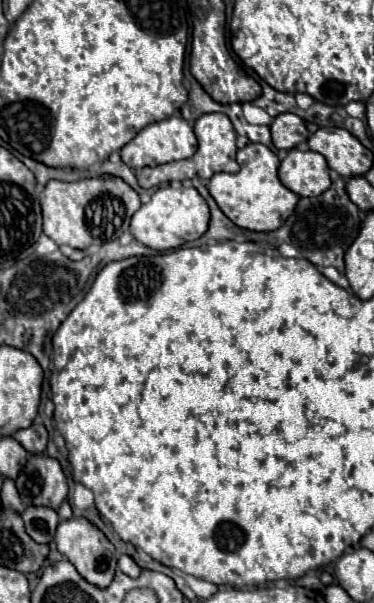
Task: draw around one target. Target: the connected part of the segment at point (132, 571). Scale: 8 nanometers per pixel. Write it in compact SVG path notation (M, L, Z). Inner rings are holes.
M120 555L118 557L118 569L122 571L122 573L126 573L128 577L132 577L132 579L136 579L138 575L140 575L140 567L134 563L134 559L132 557L128 557L128 555Z

